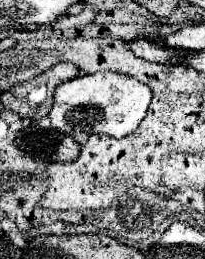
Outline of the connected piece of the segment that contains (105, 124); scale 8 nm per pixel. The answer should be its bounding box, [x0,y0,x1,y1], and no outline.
[49,72,151,138]

